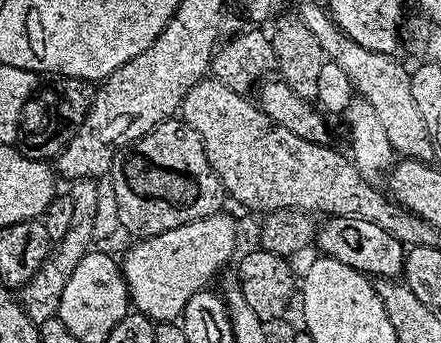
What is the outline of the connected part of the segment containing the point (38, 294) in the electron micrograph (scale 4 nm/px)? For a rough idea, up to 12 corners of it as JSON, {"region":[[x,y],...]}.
{"region":[[98,180],[67,191],[71,225],[19,288],[33,323],[57,318],[71,273],[94,246]]}

